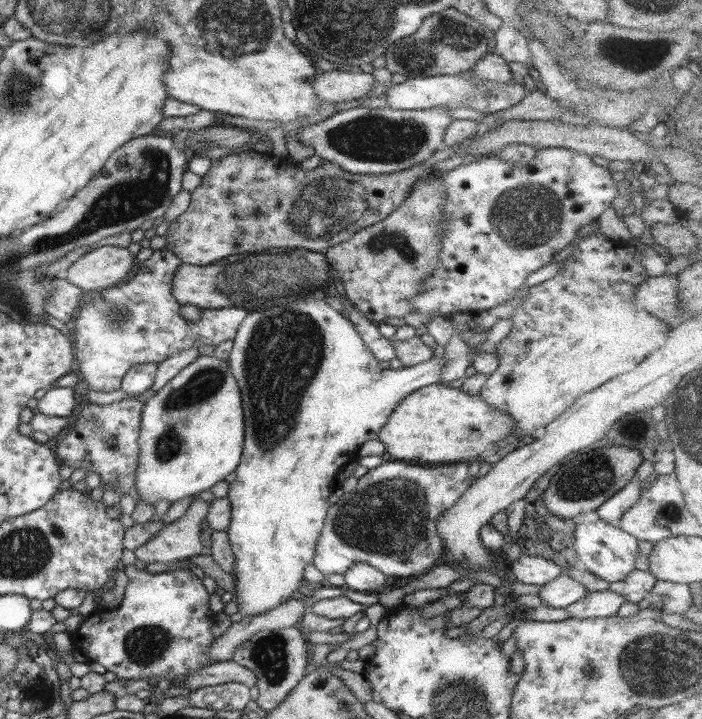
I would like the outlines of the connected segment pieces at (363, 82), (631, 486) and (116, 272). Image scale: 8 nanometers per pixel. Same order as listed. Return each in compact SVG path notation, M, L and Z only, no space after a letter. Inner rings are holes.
M338 69L330 72L319 71L314 83L314 94L320 98L321 104L329 102L336 105L341 102L358 101L372 92L374 83L372 73L350 73Z
M630 481L622 490L597 508L597 513L604 522L619 527L620 519L637 503L641 497L640 483Z
M104 245L72 263L64 278L84 291L106 290L129 279L134 258L127 248Z

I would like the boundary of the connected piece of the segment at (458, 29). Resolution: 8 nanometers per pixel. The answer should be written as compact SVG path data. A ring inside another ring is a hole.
M453 7L427 16L412 35L397 40L385 51L386 68L406 78L462 74L469 72L492 48L492 41L484 33L484 25Z

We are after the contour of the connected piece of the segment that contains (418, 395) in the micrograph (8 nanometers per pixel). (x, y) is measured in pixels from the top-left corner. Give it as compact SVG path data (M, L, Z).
M429 384L409 394L390 415L388 422L380 429L377 438L385 444L385 450L394 460L415 463L434 462L434 464L470 463L481 460L494 453L503 440L513 436L515 420L505 412L484 402L478 394L462 392L457 388Z

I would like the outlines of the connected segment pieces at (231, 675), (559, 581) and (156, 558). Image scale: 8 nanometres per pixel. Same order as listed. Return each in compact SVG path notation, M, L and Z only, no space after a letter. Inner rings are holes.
M230 660L214 662L202 670L191 672L181 682L181 686L194 691L203 686L214 686L228 682L239 682L250 689L257 685L258 679L254 672Z
M567 573L558 576L552 583L543 585L536 596L546 607L564 608L580 601L588 594L586 588L570 578Z
M202 499L193 501L188 507L187 513L180 519L165 525L165 527L155 534L150 540L147 540L143 546L139 546L134 551L137 560L142 560L146 564L154 563L171 563L172 561L188 559L192 555L200 555L204 546L200 539L202 528L200 524L204 522L210 508L210 503L206 503Z

